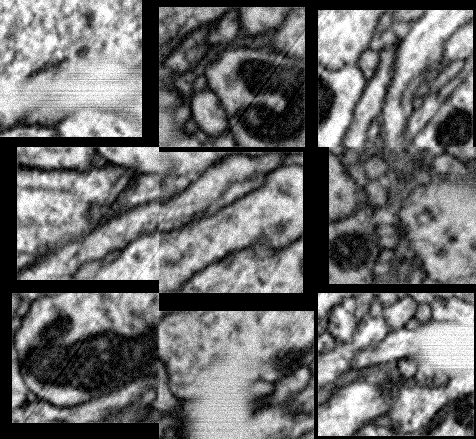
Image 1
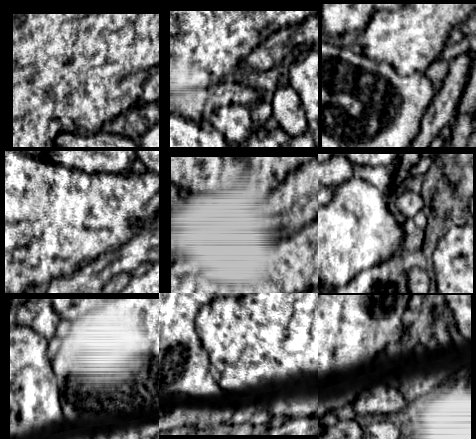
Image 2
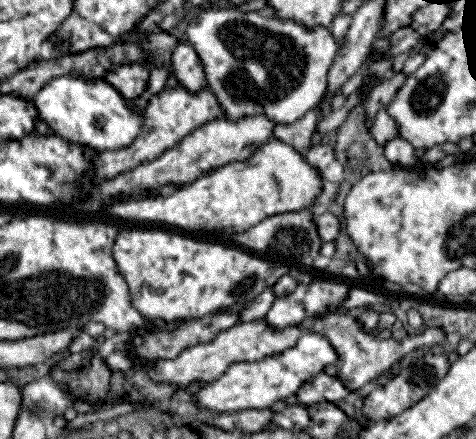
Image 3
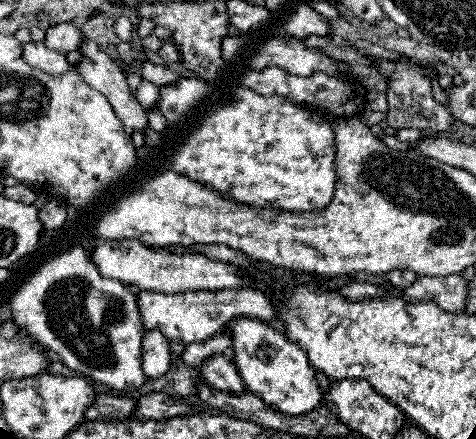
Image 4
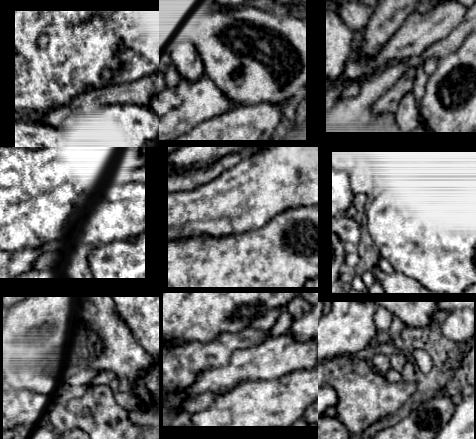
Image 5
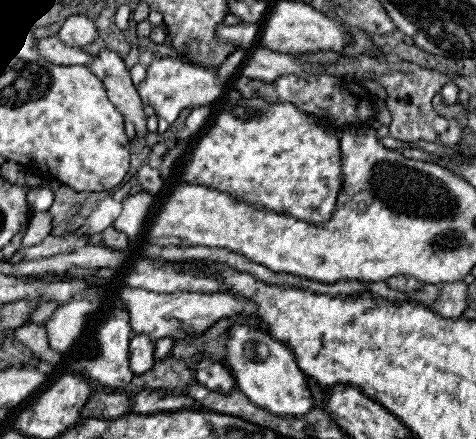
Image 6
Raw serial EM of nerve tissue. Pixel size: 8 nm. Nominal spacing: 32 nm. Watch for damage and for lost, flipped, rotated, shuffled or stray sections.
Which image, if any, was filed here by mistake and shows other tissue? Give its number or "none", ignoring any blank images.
none

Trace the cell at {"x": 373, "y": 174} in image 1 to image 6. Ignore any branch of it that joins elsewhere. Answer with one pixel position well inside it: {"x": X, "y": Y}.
{"x": 114, "y": 239}

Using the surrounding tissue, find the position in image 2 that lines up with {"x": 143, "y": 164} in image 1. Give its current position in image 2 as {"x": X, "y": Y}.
{"x": 191, "y": 184}

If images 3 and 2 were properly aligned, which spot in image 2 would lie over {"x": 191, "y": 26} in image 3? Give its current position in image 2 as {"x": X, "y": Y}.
{"x": 291, "y": 66}

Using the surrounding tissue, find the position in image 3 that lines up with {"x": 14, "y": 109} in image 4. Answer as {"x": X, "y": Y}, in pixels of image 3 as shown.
{"x": 469, "y": 223}

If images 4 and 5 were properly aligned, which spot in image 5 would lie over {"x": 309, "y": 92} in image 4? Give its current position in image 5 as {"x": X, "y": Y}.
{"x": 186, "y": 358}

